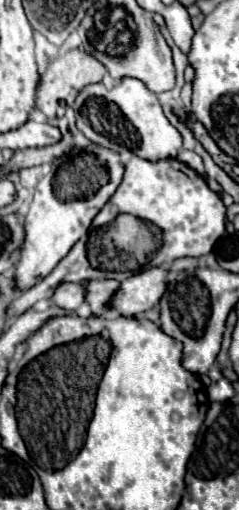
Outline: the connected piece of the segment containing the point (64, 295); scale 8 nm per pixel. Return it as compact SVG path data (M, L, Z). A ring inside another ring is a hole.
M62 283L54 293L54 303L66 311L76 311L84 303L84 283Z

